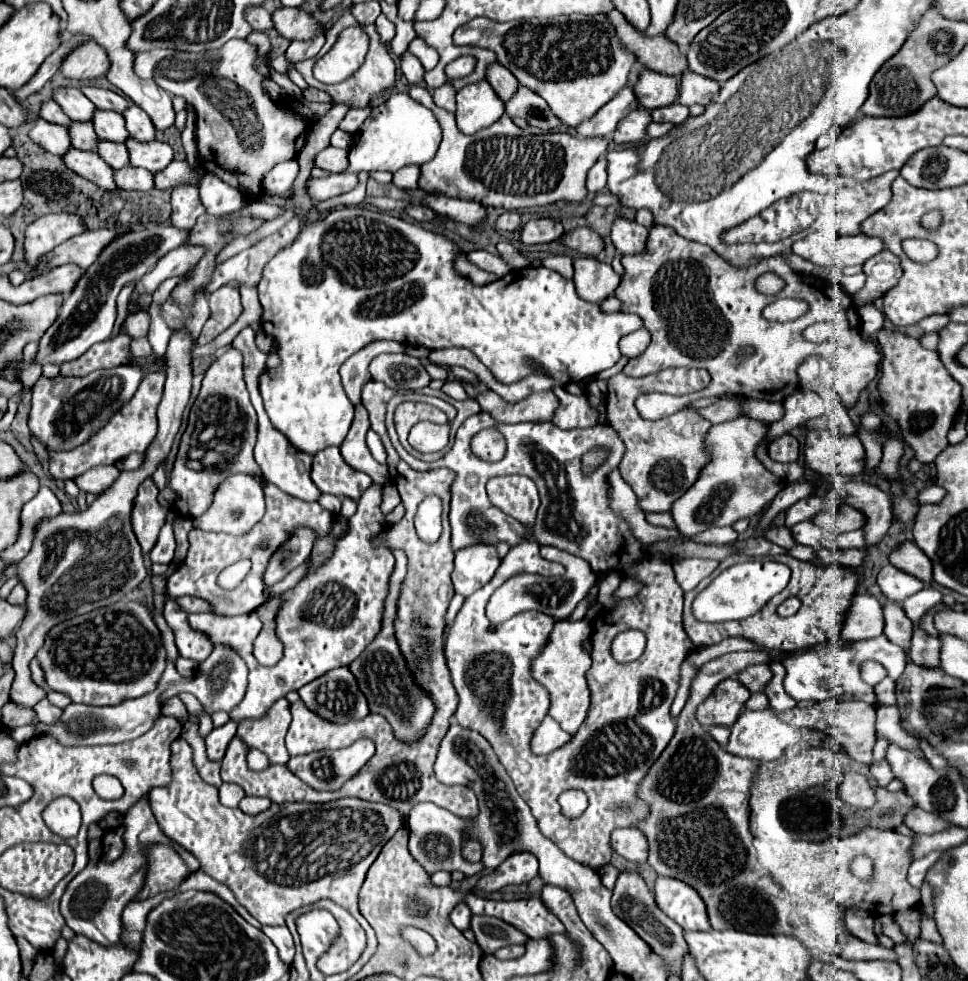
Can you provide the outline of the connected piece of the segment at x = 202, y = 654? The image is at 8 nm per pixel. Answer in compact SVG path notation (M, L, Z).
M176 601L166 603L164 619L176 637L176 645L178 645L178 651L182 657L194 661L204 661L212 653L214 647L212 647L210 637L206 637L204 633L198 633L190 627L188 617L184 617L184 613Z

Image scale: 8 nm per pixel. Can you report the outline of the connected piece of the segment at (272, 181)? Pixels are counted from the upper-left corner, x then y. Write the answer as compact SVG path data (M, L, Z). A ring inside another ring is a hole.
M296 159L278 163L264 179L264 191L270 195L280 195L284 199L290 199L294 195L296 177L298 177L298 161Z

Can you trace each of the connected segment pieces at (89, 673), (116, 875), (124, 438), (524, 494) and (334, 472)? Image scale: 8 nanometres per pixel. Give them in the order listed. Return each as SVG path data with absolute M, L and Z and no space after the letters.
M124 599L110 607L102 607L88 615L72 617L70 621L56 625L46 635L46 641L36 657L46 673L48 689L66 693L74 703L86 703L86 705L118 705L126 699L142 697L156 689L166 669L162 633L152 619L150 607L144 601L136 599Z
M146 797L142 801L138 801L124 815L122 825L124 825L124 845L126 845L122 857L118 857L116 861L102 861L102 859L90 861L86 865L86 869L70 881L70 885L62 897L62 903L60 903L60 911L71 929L90 937L92 941L96 941L100 945L106 945L106 947L120 941L122 911L142 891L144 877L148 871L146 853L148 853L150 845L170 845L170 847L174 847L174 851L180 853L182 861L186 863L186 867L190 871L198 871L198 867L200 867L198 859L192 853L188 853L184 847L180 847L178 843L174 843L172 839L168 839L162 833L156 817L152 815L152 809L150 809Z
M150 373L150 377L142 379L142 385L138 387L138 393L132 397L128 405L124 405L86 445L78 445L78 449L72 451L48 451L50 455L50 475L54 479L74 479L88 469L96 465L114 465L122 457L130 453L144 453L152 439L156 437L156 409L162 399L162 387L164 387L166 373Z
M504 475L488 481L488 497L504 513L516 517L526 529L534 527L534 517L540 507L538 489L524 475Z
M338 447L322 449L322 453L316 453L312 481L322 493L348 497L354 501L358 501L358 497L362 497L362 493L372 485L372 479L366 473L352 469L342 459Z

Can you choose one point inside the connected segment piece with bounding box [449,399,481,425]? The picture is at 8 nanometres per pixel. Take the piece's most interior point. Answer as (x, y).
(468, 407)

